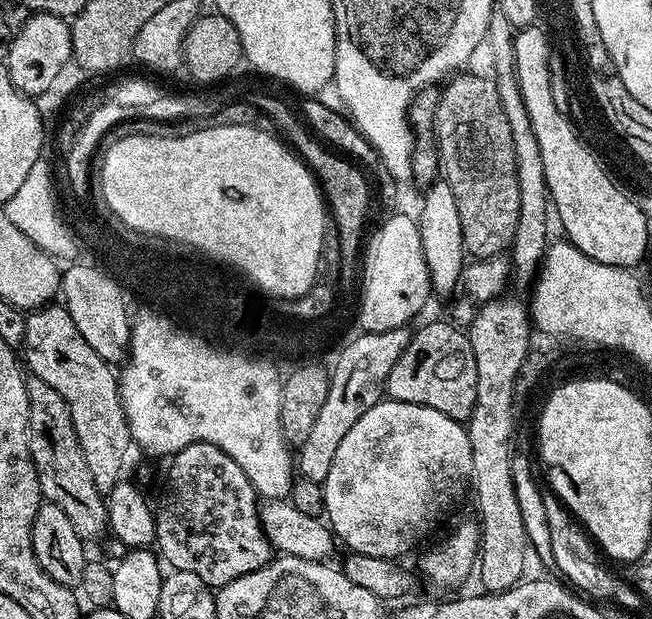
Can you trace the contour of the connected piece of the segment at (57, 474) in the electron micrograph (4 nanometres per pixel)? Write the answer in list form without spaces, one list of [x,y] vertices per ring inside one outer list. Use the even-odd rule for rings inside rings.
[[[27,375],[24,385],[28,406],[28,445],[38,474],[41,497],[66,513],[81,540],[91,542],[108,528],[108,505],[98,486],[94,486],[69,407],[58,390],[36,376]]]

